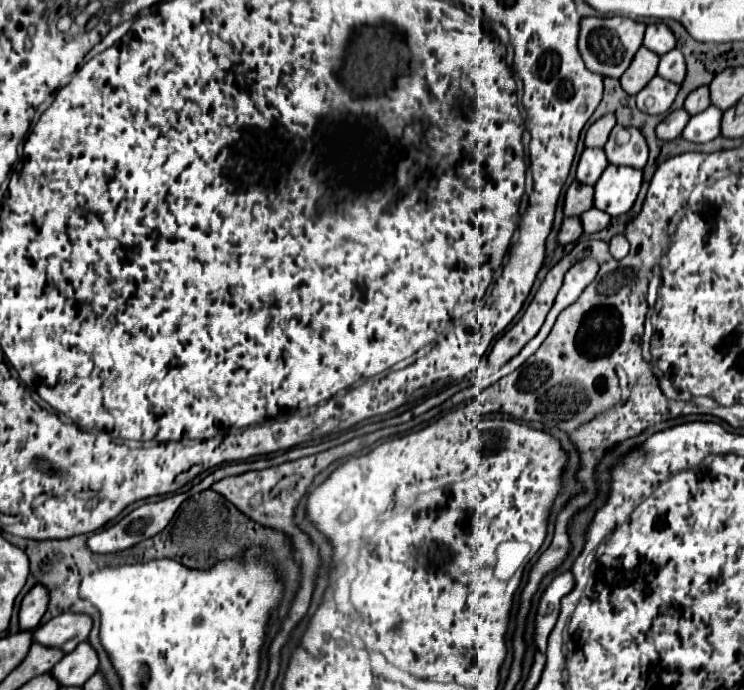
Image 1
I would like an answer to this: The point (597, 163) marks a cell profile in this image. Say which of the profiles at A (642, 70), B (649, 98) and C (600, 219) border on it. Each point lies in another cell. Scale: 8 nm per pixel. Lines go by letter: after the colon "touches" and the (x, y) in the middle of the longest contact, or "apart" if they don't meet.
A: apart
B: apart
C: apart

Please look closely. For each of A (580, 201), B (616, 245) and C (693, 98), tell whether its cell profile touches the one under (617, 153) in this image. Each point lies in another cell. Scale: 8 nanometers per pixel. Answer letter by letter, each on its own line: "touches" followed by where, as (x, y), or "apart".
A: apart
B: apart
C: apart

